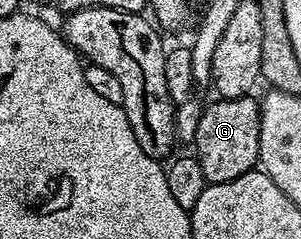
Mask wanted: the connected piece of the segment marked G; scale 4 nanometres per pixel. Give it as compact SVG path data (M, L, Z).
M242 96L232 100L219 98L214 102L216 104L208 103L204 107L193 143L194 159L198 160L208 184L229 182L233 178L241 178L241 174L252 171L259 163L261 146L261 114L258 99Z

